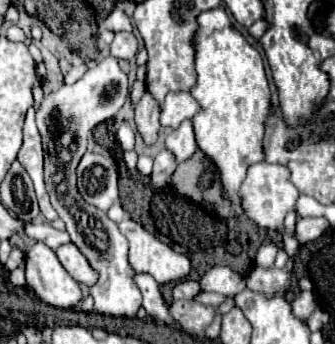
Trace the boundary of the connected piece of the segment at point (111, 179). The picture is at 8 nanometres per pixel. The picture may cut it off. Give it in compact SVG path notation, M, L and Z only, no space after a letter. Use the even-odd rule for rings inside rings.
M87 151L77 167L79 193L101 211L107 211L119 199L117 179L117 165L111 155Z

